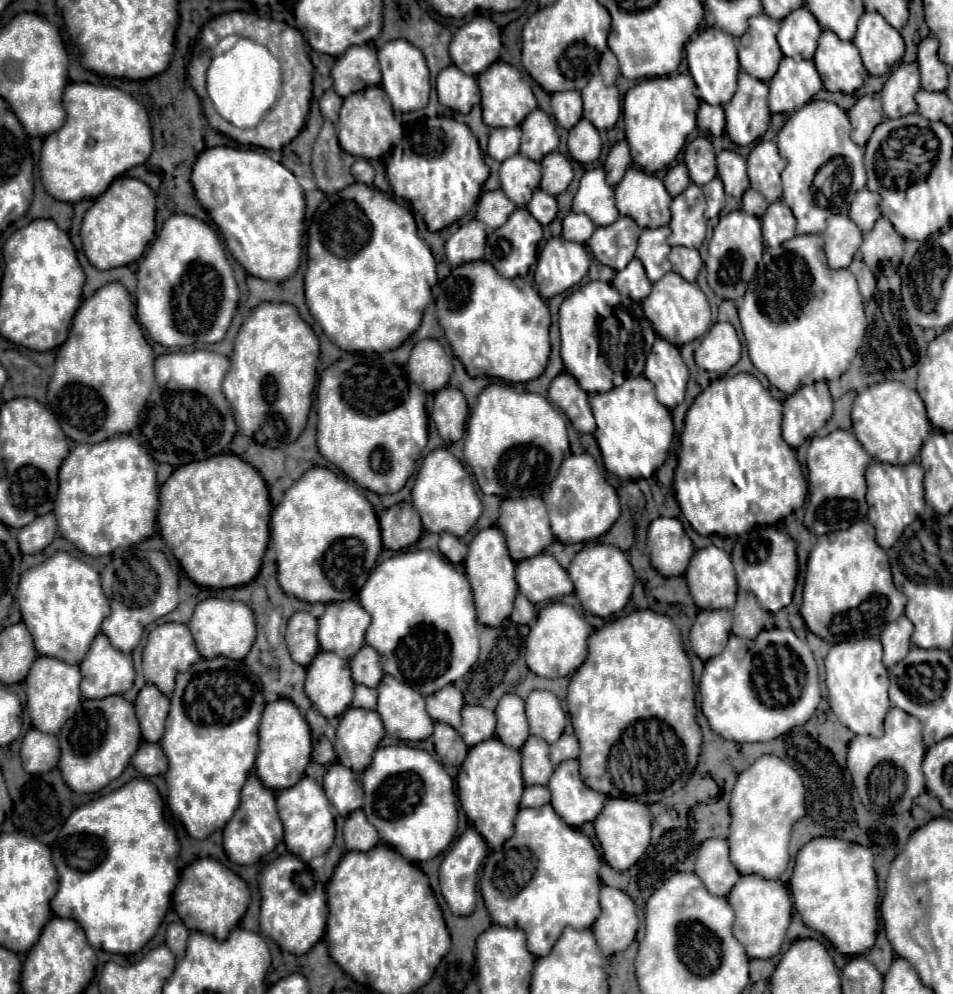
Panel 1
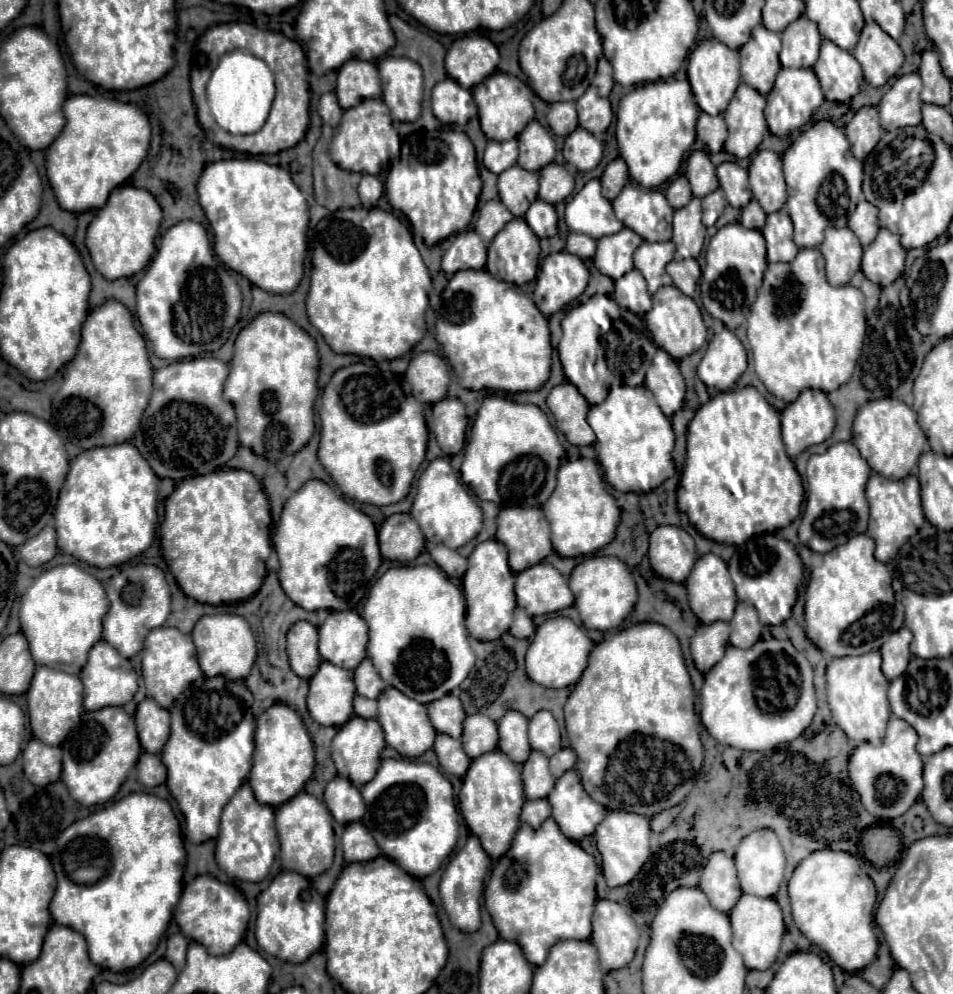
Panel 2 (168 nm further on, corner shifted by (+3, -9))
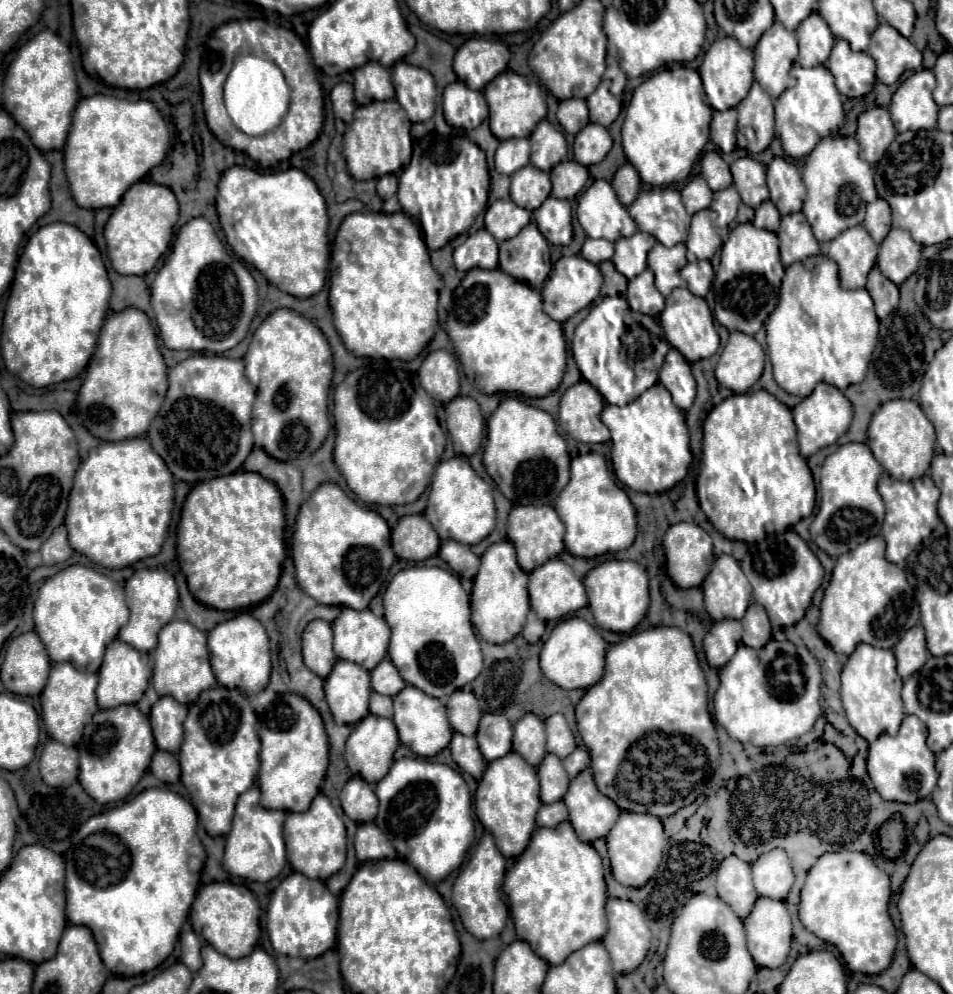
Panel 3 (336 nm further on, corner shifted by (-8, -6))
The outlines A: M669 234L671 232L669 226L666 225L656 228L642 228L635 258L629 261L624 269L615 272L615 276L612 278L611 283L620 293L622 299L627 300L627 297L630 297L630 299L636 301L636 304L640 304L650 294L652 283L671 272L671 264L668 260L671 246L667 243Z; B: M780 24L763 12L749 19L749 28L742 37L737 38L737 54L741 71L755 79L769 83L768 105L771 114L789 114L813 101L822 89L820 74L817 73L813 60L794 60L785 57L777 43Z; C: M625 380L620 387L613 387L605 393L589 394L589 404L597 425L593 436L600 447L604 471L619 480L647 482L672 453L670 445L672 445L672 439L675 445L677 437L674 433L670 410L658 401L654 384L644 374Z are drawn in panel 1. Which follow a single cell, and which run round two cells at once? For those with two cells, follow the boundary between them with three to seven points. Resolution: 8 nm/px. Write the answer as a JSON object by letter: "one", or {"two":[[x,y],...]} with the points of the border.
{"A":{"two":[[635,258],[640,262],[647,279],[651,283]]},"B":{"two":[[784,57],[779,61],[775,73],[769,82]]},"C":"one"}

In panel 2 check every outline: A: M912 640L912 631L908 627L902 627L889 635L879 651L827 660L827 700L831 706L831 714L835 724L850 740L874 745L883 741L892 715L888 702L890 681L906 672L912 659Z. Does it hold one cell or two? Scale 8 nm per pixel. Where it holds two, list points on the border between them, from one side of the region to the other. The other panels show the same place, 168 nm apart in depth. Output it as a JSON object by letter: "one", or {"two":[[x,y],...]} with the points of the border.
{"A":{"two":[[880,650],[880,670],[889,681]]}}

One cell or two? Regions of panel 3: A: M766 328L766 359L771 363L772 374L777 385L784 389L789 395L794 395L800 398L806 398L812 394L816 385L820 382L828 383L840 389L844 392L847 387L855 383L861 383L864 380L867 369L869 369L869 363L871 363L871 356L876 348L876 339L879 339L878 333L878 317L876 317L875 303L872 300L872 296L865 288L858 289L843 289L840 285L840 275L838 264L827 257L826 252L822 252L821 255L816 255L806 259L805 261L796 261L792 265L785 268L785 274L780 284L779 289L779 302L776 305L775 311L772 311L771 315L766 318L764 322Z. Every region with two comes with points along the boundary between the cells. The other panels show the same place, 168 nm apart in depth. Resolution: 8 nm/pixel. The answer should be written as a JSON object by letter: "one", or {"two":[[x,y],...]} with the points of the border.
{"A":"one"}

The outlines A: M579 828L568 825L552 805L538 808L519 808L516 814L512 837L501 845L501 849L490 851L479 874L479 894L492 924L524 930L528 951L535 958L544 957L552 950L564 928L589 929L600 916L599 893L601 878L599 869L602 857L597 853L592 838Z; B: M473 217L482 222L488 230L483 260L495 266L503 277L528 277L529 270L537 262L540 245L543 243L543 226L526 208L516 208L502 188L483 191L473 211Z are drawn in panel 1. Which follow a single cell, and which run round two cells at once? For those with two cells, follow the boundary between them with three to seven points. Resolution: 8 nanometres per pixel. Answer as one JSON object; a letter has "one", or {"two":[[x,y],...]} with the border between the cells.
{"A":"one","B":{"two":[[516,208],[502,224],[488,231]]}}

